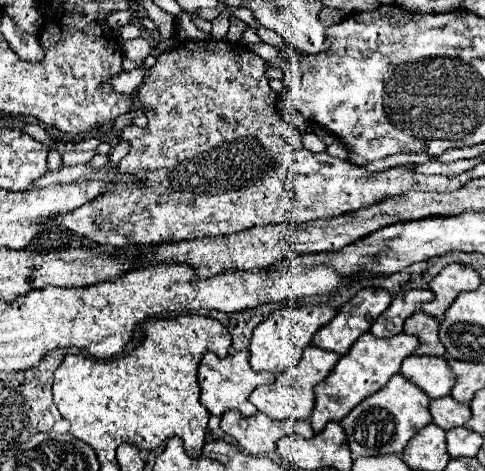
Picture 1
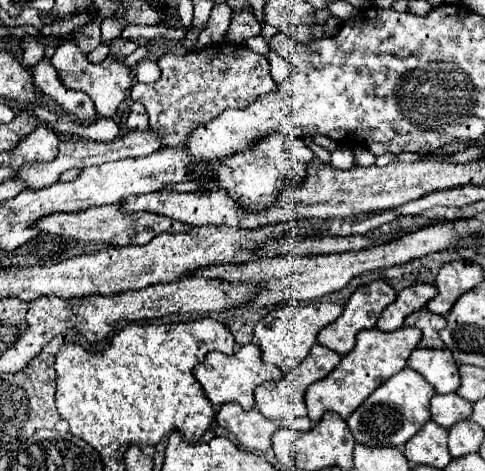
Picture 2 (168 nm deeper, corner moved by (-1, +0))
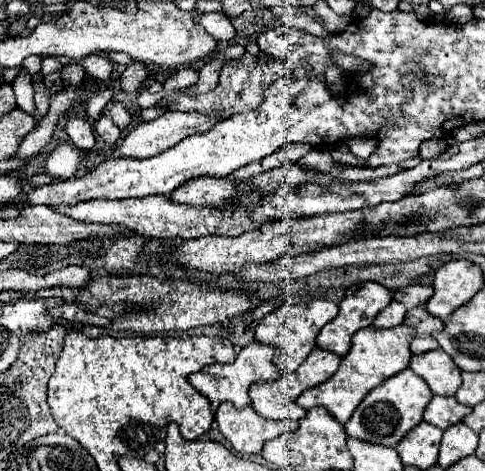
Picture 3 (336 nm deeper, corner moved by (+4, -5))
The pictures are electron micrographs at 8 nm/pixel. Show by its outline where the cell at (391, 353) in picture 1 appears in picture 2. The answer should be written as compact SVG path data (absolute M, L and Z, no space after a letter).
M408 326L390 334L380 332L378 328L360 332L356 336L356 346L352 348L352 352L342 356L340 364L326 378L314 382L306 390L308 418L312 420L312 424L318 424L326 412L336 412L342 418L348 418L382 382L386 382L390 376L398 374L406 366L406 360L420 338L420 330Z

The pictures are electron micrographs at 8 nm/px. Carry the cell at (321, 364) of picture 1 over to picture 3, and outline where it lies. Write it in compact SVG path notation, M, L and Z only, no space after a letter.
M315 349L303 363L297 371L293 373L287 373L287 375L281 375L279 379L271 381L271 383L253 383L249 387L249 397L251 397L251 405L253 409L265 417L265 419L291 419L291 421L299 421L303 415L307 415L305 409L301 409L297 405L297 397L309 389L309 387L315 387L323 381L327 381L339 367L341 363L341 357L331 353L331 351L323 351L323 349Z

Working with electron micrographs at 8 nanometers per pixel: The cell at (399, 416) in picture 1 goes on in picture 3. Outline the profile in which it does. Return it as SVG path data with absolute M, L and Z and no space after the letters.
M405 369L391 379L385 379L381 385L367 393L367 397L353 411L351 419L345 423L345 431L349 437L363 439L367 443L395 447L415 425L423 421L423 411L431 397L433 393L425 379L415 375L411 369Z

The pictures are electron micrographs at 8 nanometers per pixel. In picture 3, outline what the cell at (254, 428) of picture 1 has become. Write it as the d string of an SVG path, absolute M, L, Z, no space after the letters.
M221 403L215 421L219 423L221 435L233 445L237 453L243 455L259 455L265 441L279 437L281 433L295 431L297 421L269 421L255 413L251 405L245 409L237 409L233 403Z

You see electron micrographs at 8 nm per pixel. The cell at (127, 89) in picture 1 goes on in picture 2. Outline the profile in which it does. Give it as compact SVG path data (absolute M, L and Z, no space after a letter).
M62 40L52 56L52 62L54 66L58 68L58 76L62 80L62 84L66 84L68 88L74 88L74 90L82 90L86 92L96 110L106 116L106 118L112 118L116 114L116 108L118 104L126 98L126 92L132 88L134 84L134 74L132 74L132 68L124 66L122 62L118 60L112 60L112 58L106 58L104 62L100 64L92 64L84 52L80 52L80 48L72 42L72 40Z

